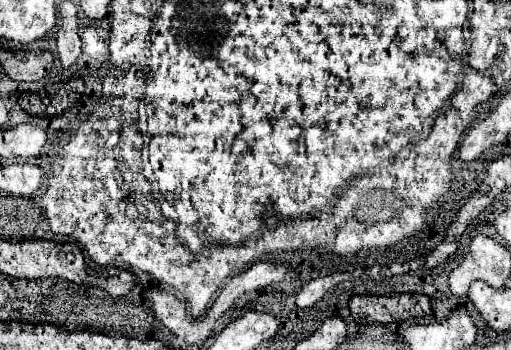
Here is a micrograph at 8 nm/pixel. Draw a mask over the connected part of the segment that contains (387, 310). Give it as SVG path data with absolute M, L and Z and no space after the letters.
M418 293L354 295L348 307L350 307L350 321L354 323L392 323L432 313L430 299Z

